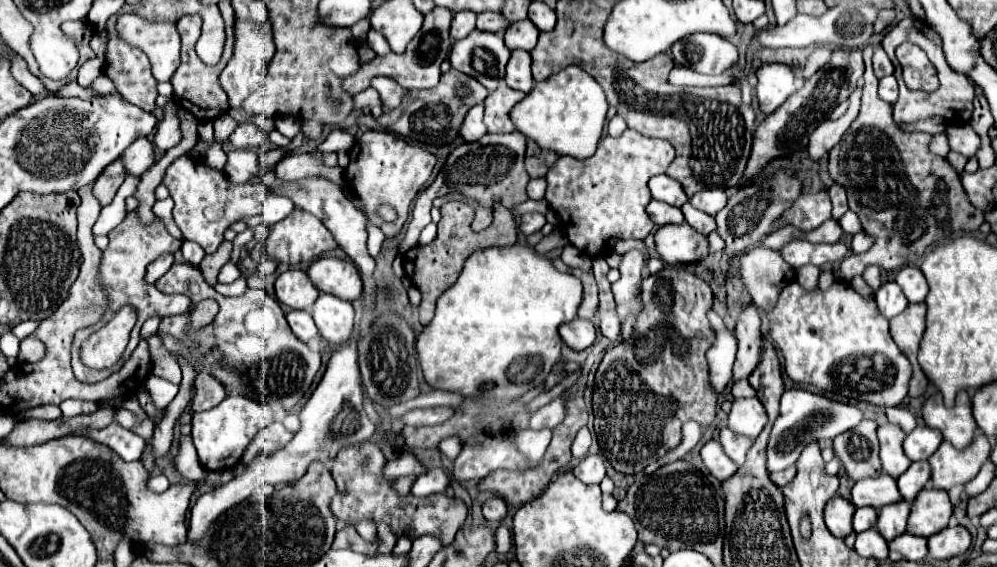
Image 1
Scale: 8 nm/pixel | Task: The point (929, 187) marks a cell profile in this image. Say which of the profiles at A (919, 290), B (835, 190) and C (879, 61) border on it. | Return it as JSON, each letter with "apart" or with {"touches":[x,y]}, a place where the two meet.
{"A":{"touches":[900,267]},"B":{"touches":[845,193]},"C":{"touches":[872,63]}}

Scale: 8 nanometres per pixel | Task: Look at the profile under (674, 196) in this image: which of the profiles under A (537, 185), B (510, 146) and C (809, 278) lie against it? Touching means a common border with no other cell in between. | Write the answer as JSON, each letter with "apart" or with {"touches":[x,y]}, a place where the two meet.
{"A":"apart","B":"apart","C":"apart"}

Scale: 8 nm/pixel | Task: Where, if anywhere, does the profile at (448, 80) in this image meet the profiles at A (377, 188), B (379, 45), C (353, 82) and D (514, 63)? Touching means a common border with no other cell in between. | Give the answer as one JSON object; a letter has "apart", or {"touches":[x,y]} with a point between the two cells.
{"A":{"touches":[393,132]},"B":"apart","C":{"touches":[426,88]},"D":"apart"}

